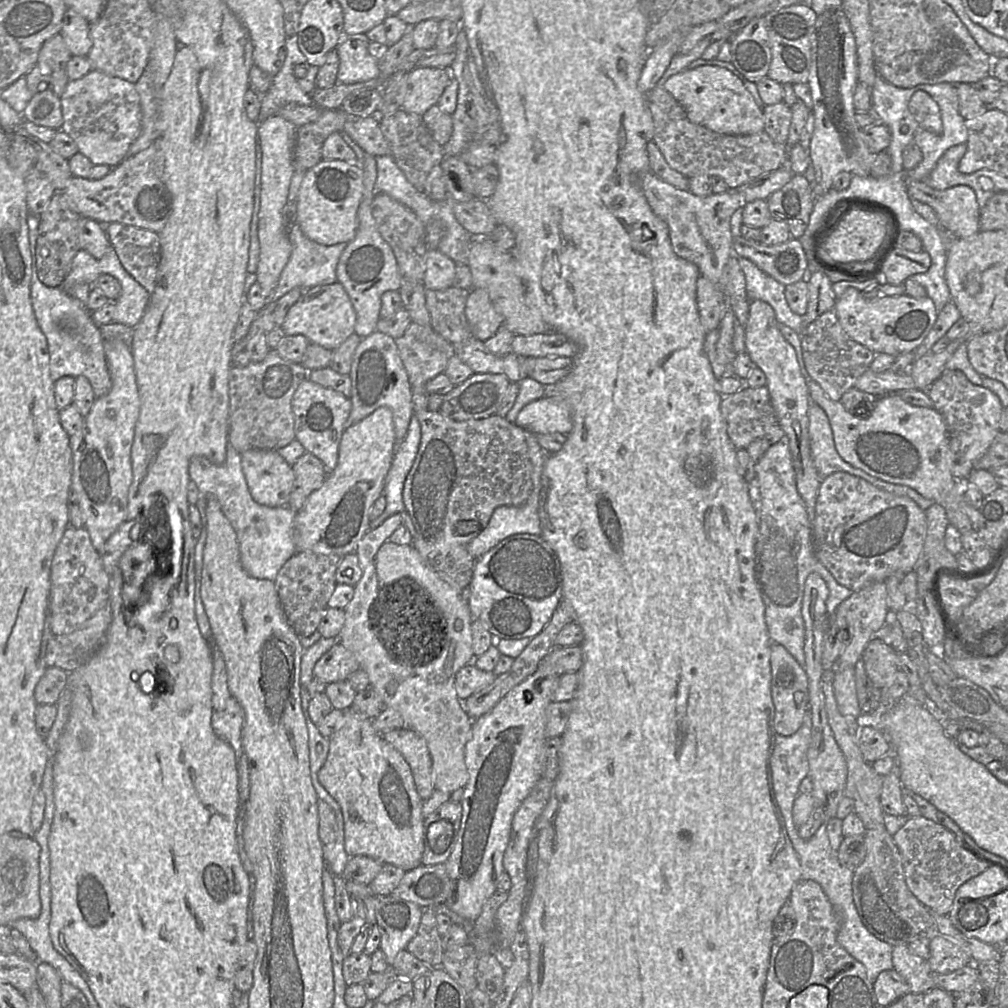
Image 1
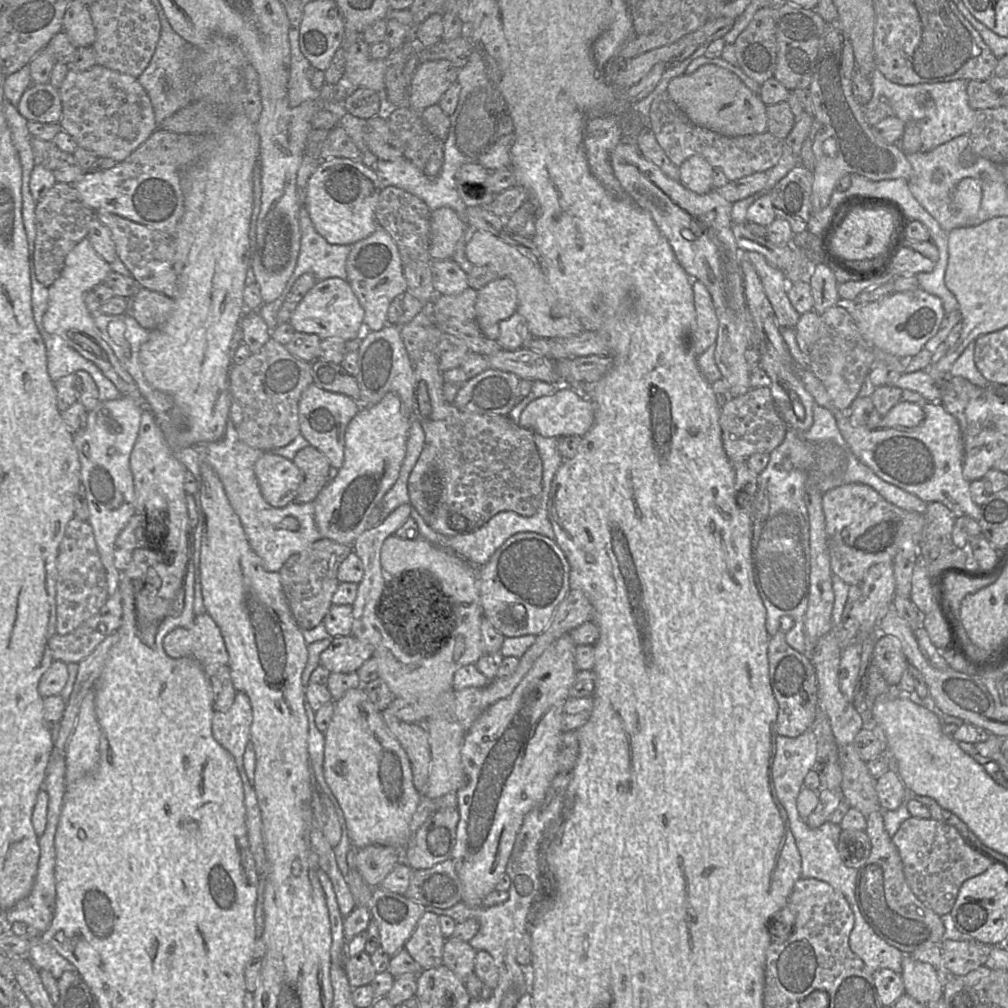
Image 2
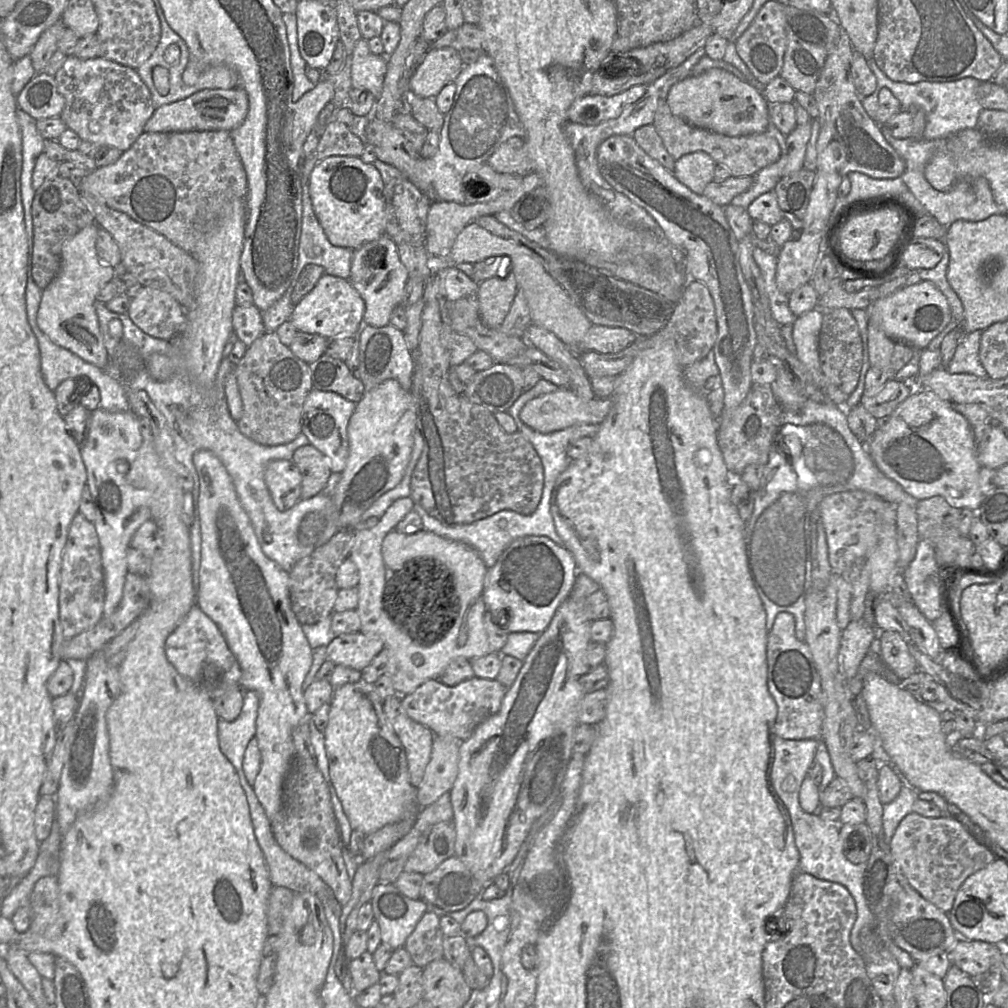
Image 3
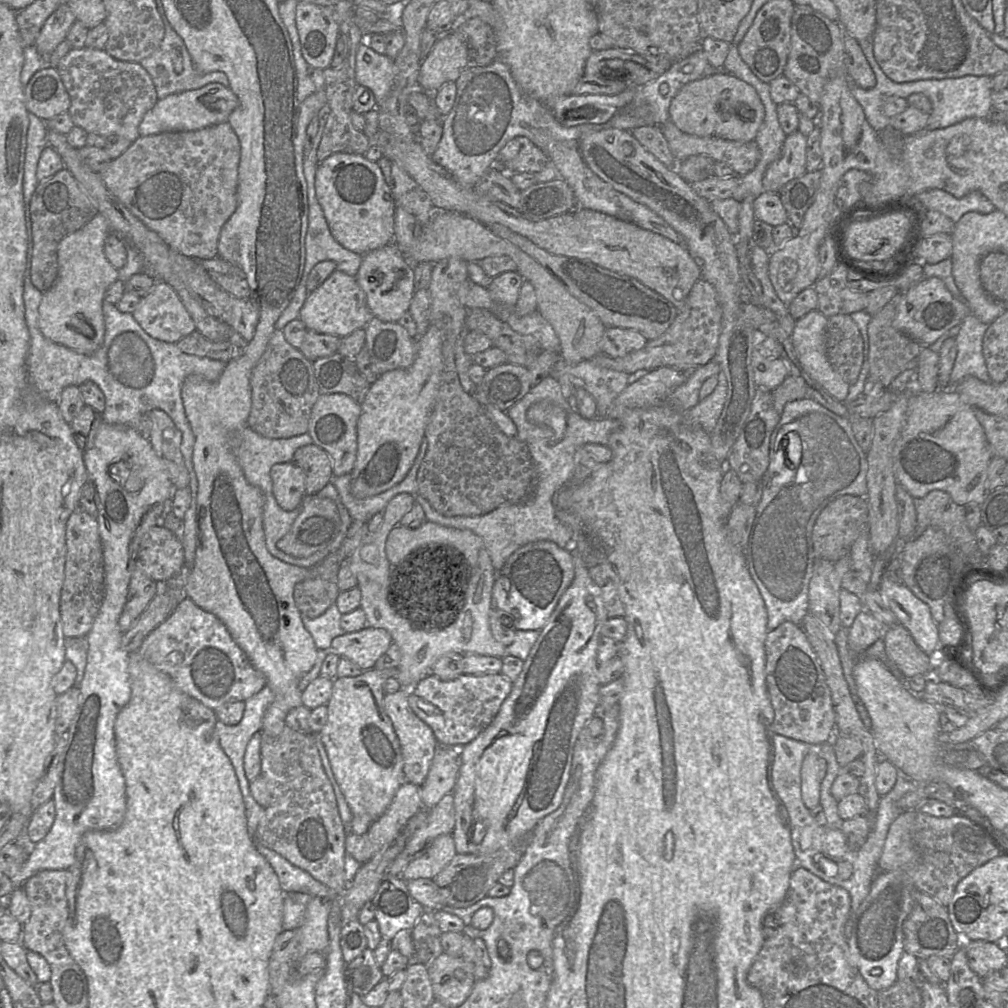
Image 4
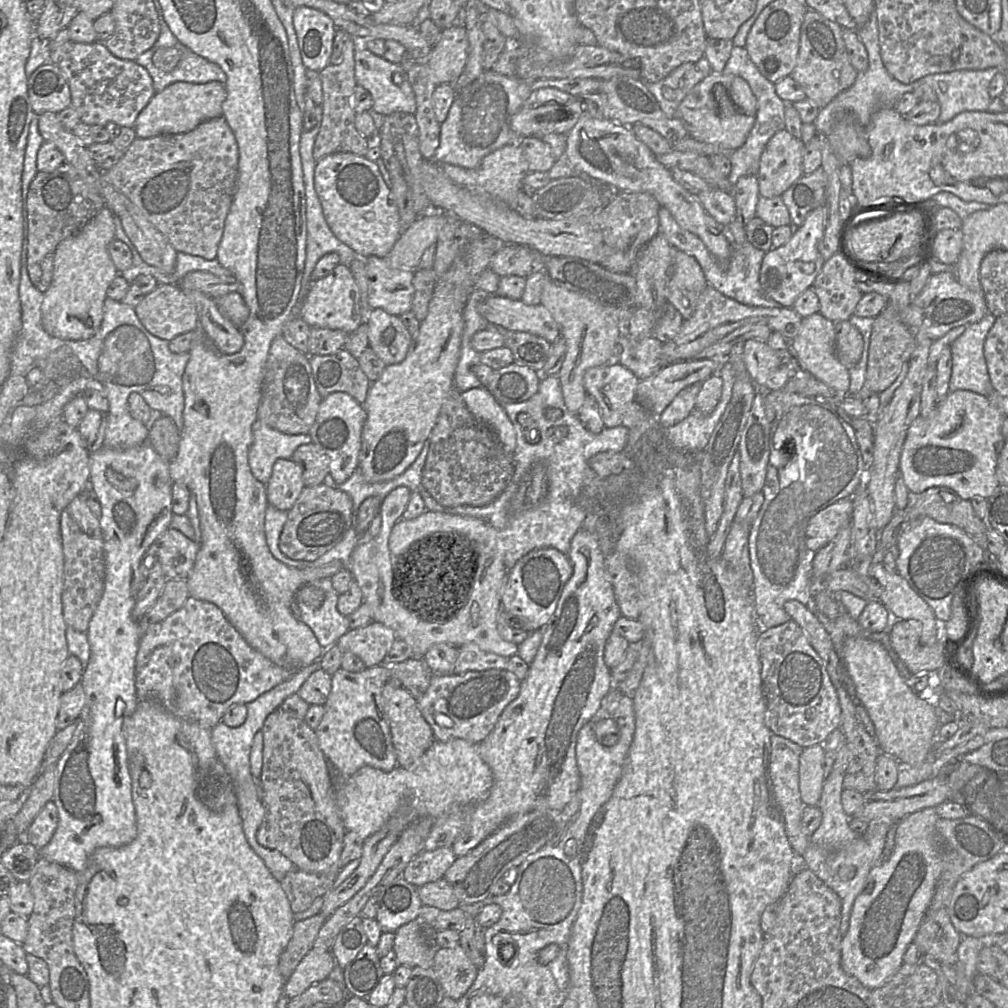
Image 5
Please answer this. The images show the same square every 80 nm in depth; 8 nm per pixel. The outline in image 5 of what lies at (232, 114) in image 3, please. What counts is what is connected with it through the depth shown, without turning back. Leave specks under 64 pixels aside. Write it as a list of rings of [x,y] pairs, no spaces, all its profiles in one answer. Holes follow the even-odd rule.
[[[212,81],[204,84],[176,82],[156,93],[139,113],[135,122],[138,138],[151,138],[161,134],[181,134],[192,131],[200,123],[222,116],[222,104],[227,97],[225,86]]]

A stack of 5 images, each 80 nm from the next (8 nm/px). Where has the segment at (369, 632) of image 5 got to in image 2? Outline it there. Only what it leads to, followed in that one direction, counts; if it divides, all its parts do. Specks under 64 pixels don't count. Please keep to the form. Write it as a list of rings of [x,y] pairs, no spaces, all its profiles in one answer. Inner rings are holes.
[[[342,636],[333,638],[329,647],[320,654],[320,666],[330,673],[356,672],[372,657],[373,647],[356,639]]]

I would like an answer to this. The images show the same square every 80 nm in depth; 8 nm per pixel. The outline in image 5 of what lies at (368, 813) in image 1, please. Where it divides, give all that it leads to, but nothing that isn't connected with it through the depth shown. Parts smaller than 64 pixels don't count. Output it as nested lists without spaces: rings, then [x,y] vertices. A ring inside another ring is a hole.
[[[384,665],[365,667],[359,672],[350,672],[339,668],[331,675],[331,689],[323,705],[324,714],[314,731],[320,750],[333,768],[333,775],[338,773],[339,775],[349,776],[363,766],[391,771],[398,765],[381,696],[382,688],[390,677],[389,667]]]

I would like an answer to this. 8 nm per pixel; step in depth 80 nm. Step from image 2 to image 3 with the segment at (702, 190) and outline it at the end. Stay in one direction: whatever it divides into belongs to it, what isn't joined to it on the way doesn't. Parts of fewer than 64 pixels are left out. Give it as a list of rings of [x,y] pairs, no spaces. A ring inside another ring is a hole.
[[[703,151],[683,155],[675,161],[673,174],[691,191],[702,195],[705,187],[713,180],[715,161]]]

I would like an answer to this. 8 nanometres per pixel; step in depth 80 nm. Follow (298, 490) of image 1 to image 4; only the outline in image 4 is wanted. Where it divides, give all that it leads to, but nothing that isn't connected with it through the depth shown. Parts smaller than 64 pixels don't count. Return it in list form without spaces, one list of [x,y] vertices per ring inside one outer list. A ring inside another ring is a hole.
[[[313,443],[299,447],[293,455],[293,463],[304,472],[307,495],[317,494],[333,478],[330,456]]]

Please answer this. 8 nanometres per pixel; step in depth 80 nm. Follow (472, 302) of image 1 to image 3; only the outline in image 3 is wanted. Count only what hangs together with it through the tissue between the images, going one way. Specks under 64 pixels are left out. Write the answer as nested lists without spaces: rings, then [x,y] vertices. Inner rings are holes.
[[[515,276],[493,277],[481,282],[477,296],[482,322],[489,328],[498,329],[507,316],[518,291]]]

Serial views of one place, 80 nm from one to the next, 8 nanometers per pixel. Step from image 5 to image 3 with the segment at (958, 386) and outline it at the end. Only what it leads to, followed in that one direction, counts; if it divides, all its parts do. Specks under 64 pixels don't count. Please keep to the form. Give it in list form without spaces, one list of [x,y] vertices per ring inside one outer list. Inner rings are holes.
[[[983,330],[963,333],[953,359],[947,366],[950,374],[973,374],[987,378],[987,372],[979,359],[980,339]]]

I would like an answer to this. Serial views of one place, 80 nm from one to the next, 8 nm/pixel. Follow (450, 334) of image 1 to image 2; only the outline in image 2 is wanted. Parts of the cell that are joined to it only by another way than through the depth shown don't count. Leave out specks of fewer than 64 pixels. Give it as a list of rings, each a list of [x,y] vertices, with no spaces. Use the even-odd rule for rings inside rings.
[[[467,288],[458,295],[436,295],[432,323],[441,331],[462,339],[470,352],[488,356],[502,350],[496,340],[486,338],[476,321],[477,291]]]

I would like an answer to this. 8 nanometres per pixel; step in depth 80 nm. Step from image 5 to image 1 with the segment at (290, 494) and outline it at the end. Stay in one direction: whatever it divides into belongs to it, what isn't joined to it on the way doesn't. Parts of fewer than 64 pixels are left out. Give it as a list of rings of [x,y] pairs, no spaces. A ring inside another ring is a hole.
[[[246,450],[241,453],[241,465],[254,501],[268,507],[287,506],[295,474],[276,450]]]

